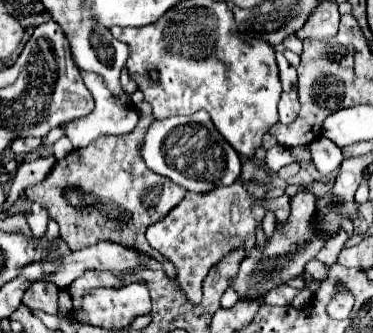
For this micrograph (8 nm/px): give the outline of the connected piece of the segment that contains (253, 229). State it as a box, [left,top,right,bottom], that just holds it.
[147,183,291,303]

